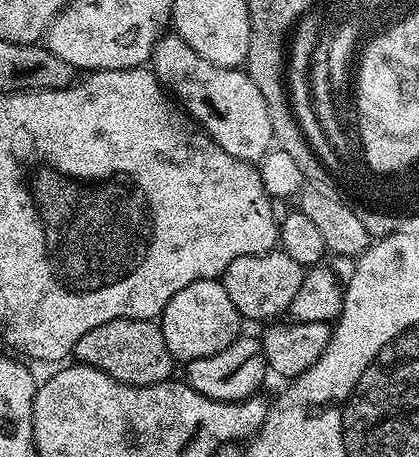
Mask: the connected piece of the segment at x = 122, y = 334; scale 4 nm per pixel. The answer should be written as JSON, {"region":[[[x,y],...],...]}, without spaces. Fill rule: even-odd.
{"region":[[[114,319],[97,329],[89,329],[81,341],[77,341],[73,352],[78,362],[86,367],[96,367],[118,383],[130,387],[144,387],[166,383],[172,378],[171,370],[177,367],[177,360],[165,345],[162,326],[150,319]]]}

